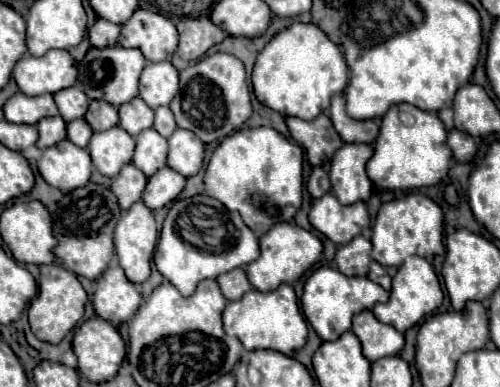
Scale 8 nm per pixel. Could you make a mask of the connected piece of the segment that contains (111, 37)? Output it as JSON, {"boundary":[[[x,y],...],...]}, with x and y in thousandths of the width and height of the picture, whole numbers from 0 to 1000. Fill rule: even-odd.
{"boundary":[[[192,49],[192,59],[180,70],[176,80],[180,111],[188,121],[216,121],[216,116],[232,116],[236,96],[240,96],[240,65],[220,59],[212,49]]]}

